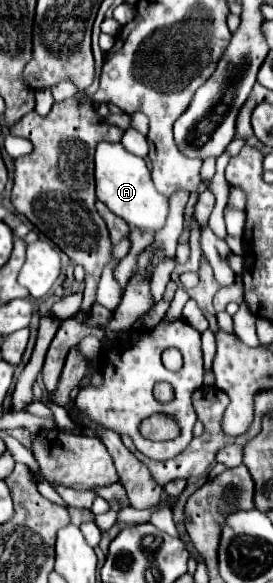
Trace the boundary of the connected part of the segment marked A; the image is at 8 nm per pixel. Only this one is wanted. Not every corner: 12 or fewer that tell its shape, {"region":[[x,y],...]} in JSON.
{"region":[[122,143],[94,153],[96,197],[128,225],[164,227],[168,199]]}

